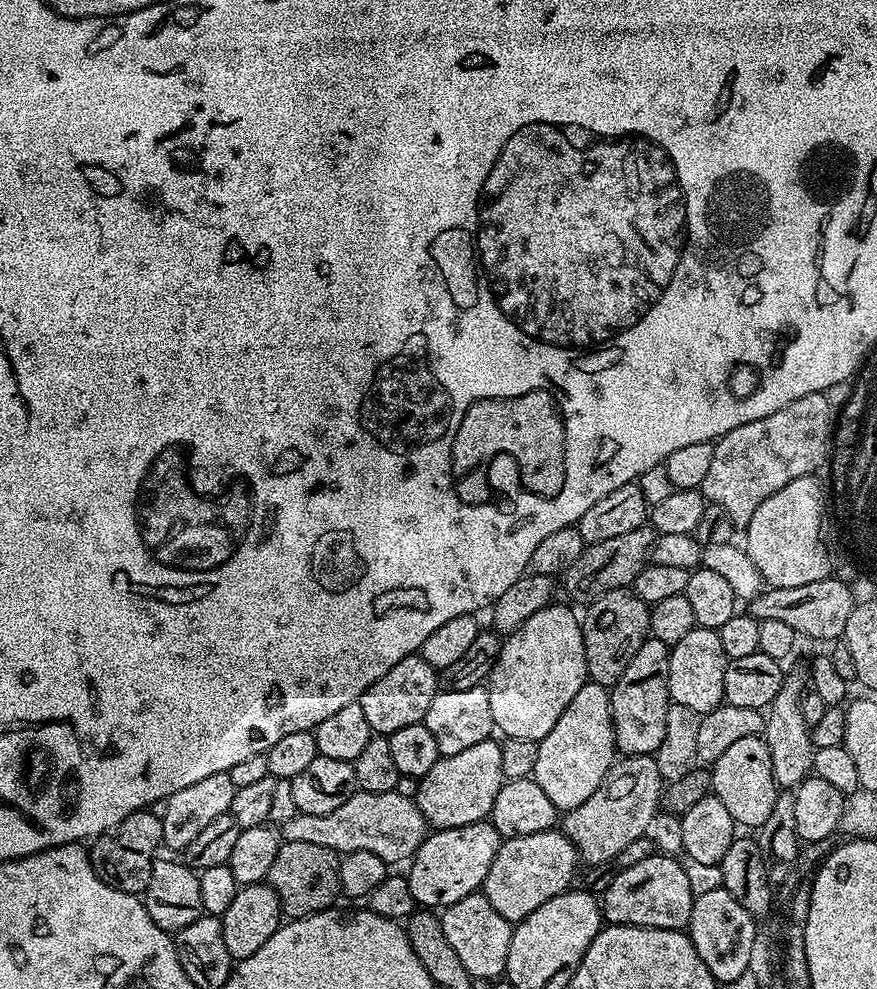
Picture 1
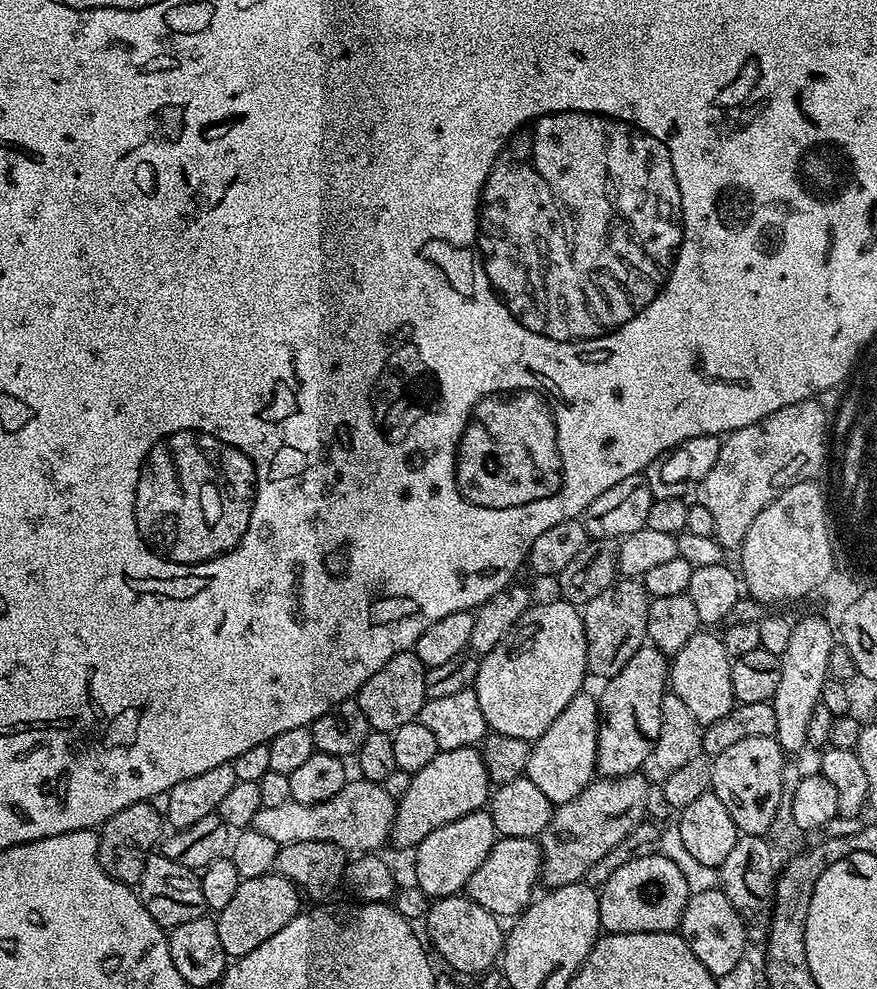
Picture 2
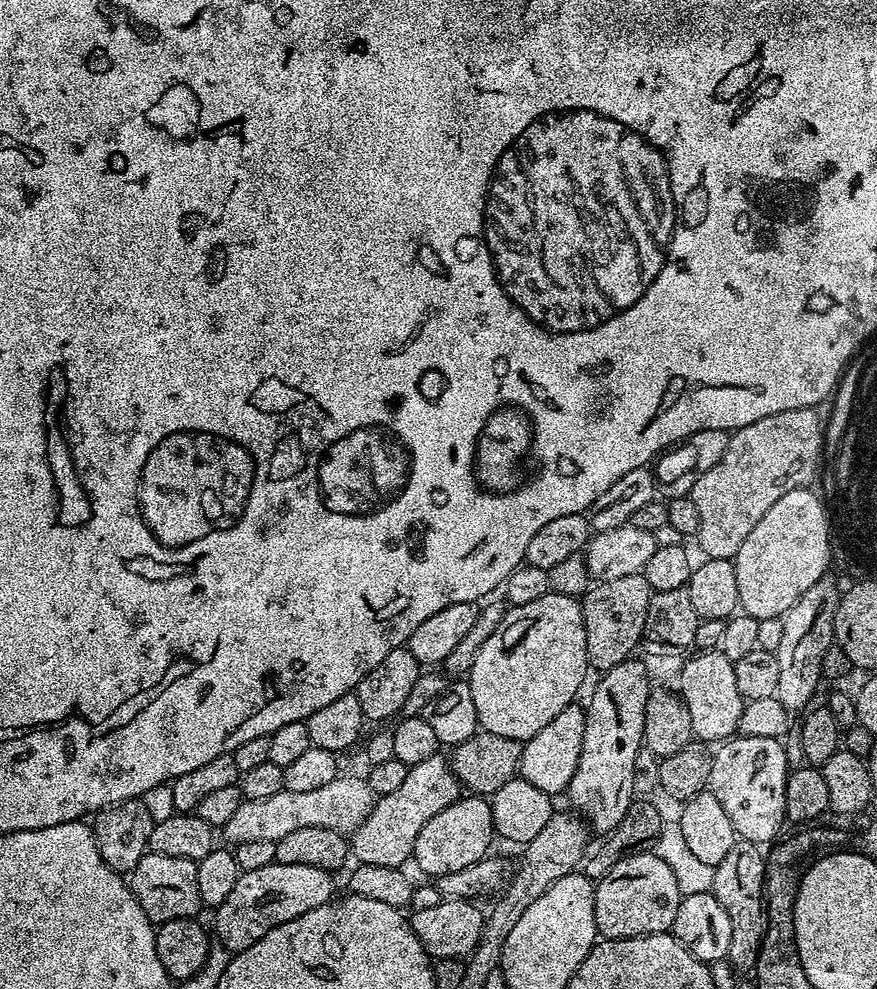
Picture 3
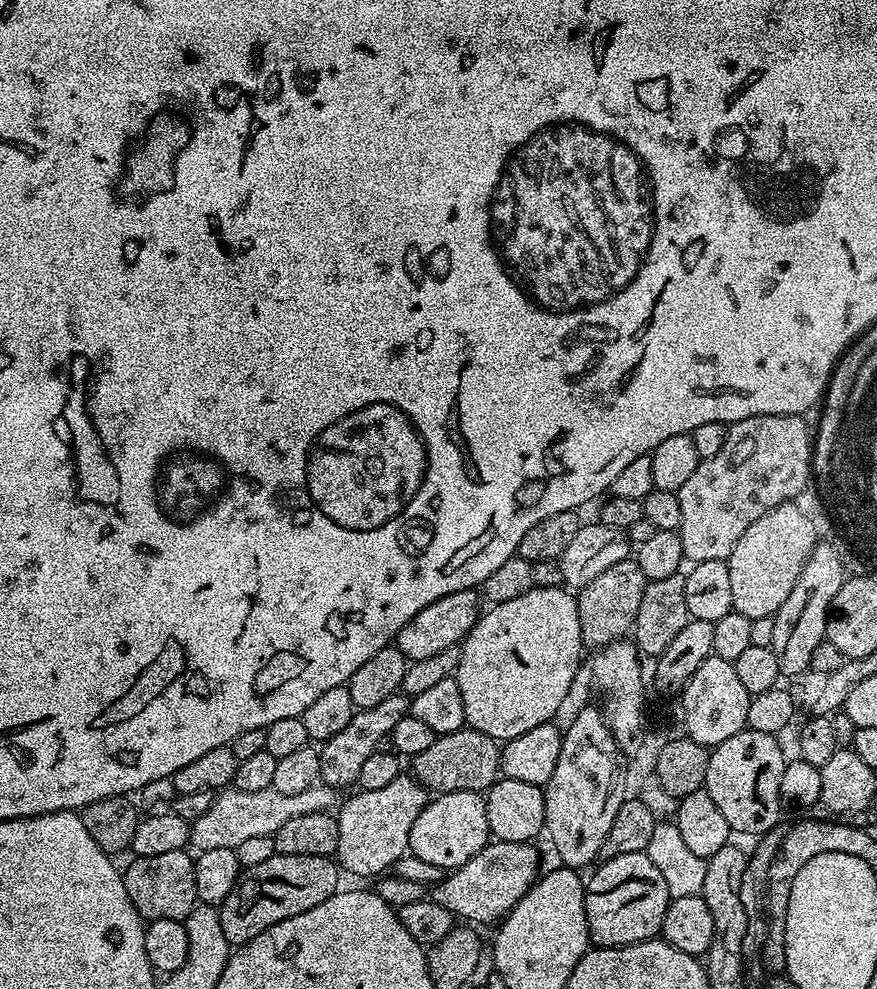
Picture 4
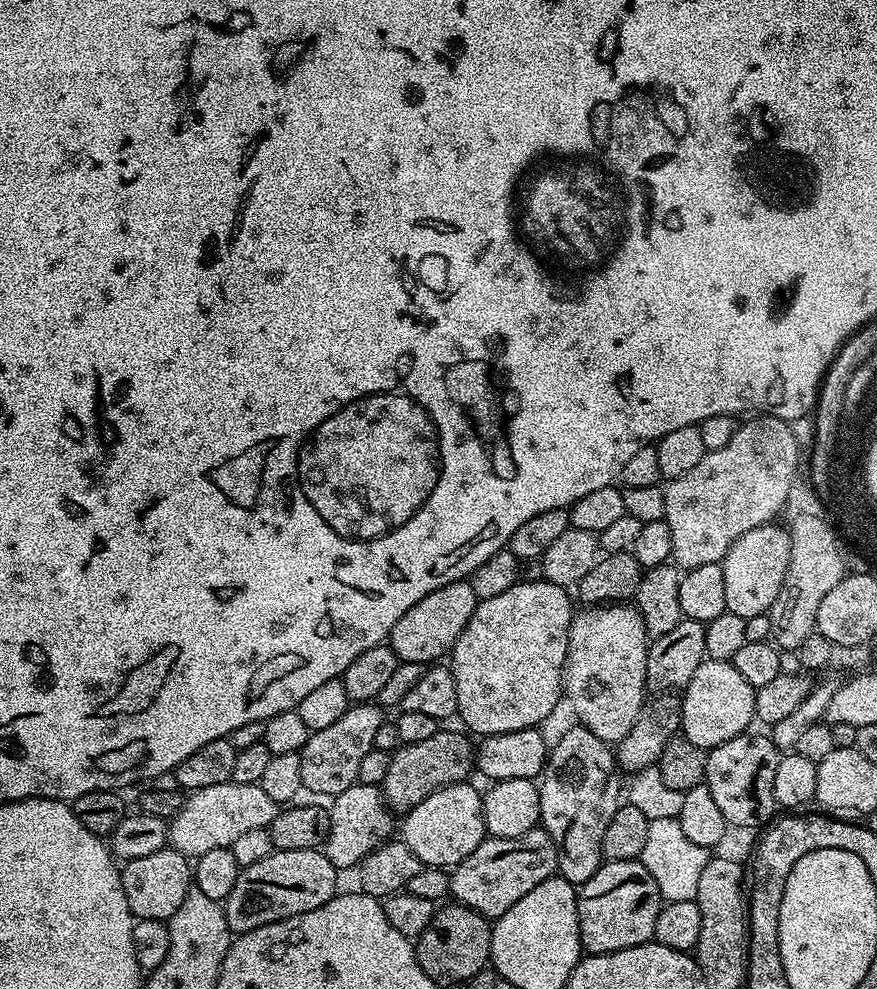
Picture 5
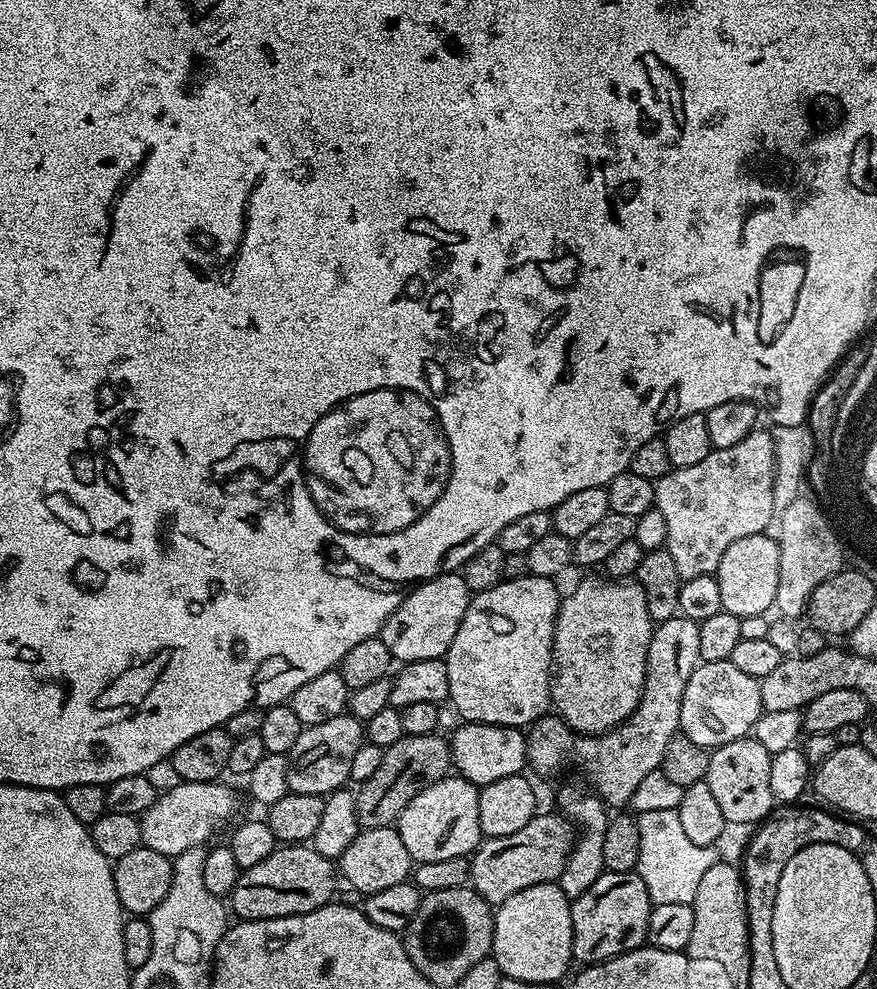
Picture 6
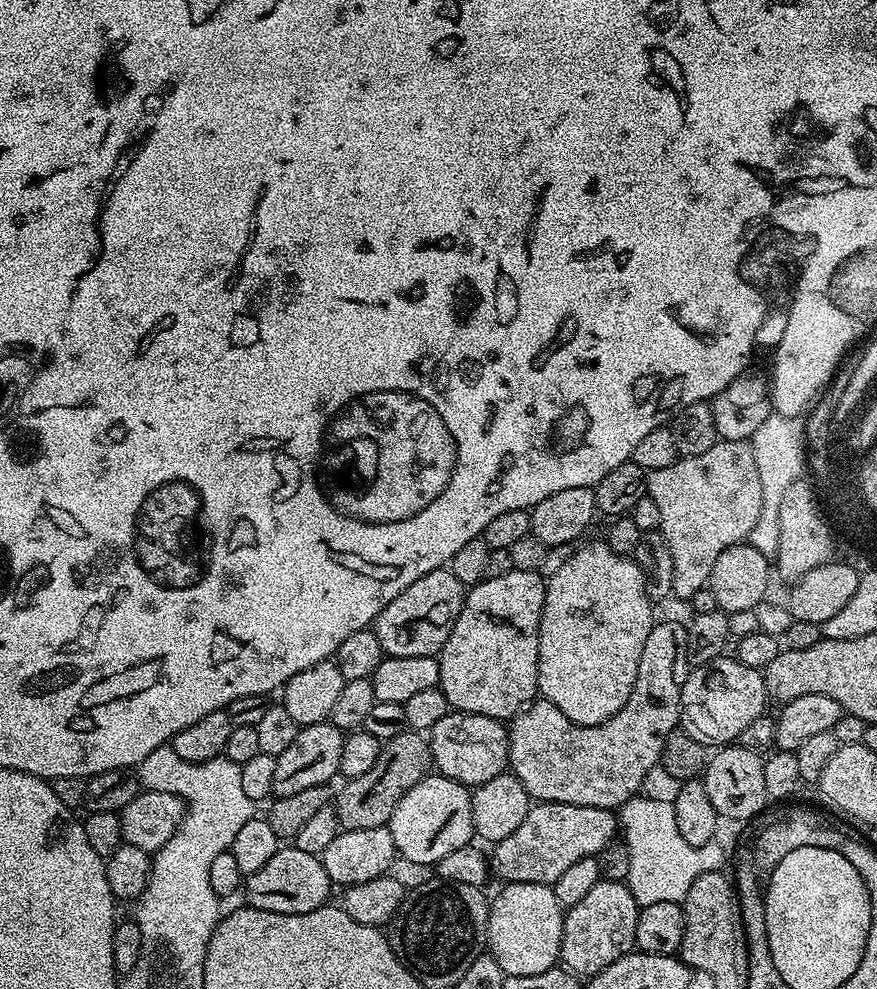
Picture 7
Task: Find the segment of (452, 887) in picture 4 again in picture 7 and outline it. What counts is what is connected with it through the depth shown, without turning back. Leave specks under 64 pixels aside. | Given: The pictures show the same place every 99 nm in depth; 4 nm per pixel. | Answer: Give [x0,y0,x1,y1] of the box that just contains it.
[490,801,618,886]

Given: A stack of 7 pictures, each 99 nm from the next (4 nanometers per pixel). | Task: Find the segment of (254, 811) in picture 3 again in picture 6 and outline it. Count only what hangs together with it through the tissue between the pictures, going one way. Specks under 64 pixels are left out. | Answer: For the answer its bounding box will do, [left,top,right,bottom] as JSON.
[139,782,236,858]

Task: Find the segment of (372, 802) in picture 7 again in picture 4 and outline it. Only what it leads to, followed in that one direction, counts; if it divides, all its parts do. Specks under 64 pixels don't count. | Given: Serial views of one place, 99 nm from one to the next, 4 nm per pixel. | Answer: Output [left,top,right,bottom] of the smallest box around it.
[411,727,501,793]

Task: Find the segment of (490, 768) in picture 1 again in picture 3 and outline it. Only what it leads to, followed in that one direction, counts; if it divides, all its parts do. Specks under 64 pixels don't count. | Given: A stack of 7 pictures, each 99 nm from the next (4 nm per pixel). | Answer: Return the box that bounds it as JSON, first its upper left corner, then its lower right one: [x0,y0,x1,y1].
[350,754,461,868]

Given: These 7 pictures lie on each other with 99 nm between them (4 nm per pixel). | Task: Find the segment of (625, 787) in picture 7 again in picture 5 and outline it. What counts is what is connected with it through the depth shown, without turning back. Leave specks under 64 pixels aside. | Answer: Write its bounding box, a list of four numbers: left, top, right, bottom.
[618,619,706,774]

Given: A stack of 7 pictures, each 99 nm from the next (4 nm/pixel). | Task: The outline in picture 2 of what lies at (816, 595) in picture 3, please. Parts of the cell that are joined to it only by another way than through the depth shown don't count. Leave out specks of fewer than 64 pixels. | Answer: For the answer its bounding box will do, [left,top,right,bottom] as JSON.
[770,616,834,754]

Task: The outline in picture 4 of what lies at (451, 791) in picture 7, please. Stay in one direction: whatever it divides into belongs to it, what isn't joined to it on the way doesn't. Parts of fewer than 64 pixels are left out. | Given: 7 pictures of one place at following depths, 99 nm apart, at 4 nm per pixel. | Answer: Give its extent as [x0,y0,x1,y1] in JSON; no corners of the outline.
[408,792,489,870]

